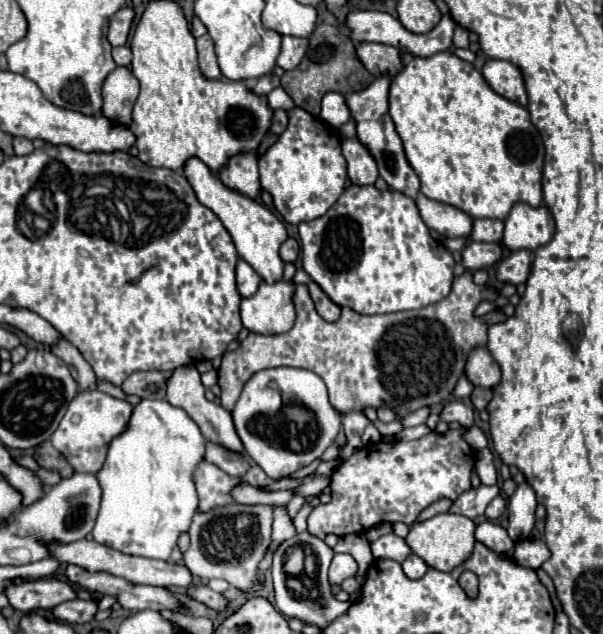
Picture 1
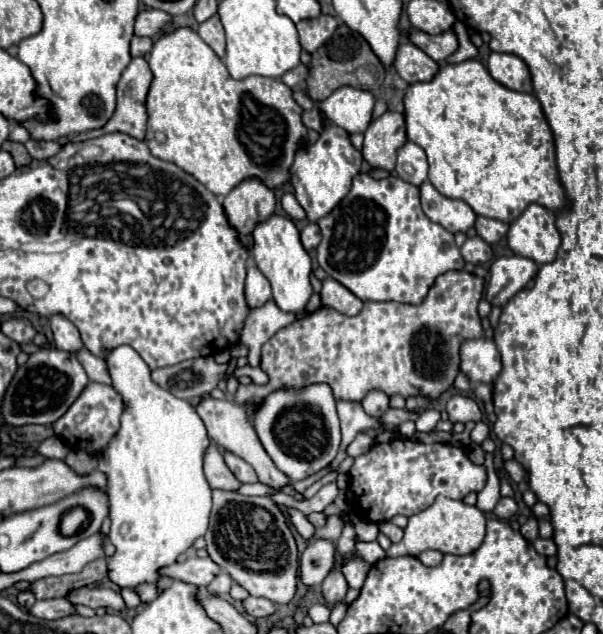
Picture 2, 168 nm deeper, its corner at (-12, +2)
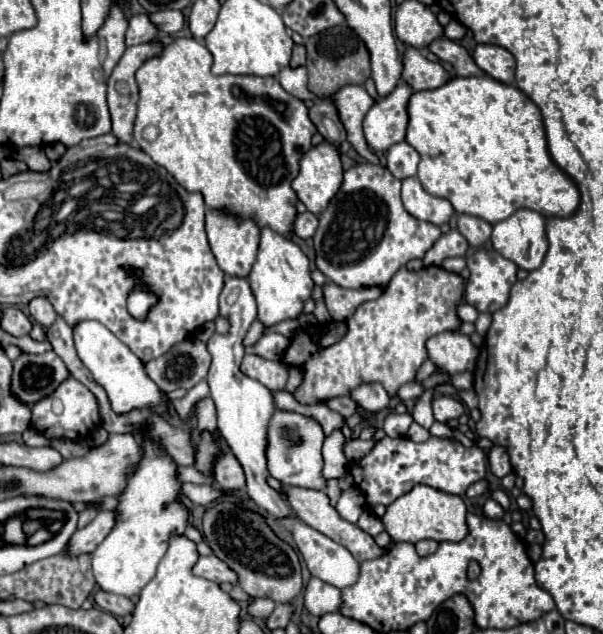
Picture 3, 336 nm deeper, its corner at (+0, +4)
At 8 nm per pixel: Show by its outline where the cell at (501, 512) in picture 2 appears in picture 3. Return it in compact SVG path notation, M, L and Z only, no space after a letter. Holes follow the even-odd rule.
M486 499L486 503L484 503L484 515L488 519L500 519L502 513L504 513L504 509L494 499Z

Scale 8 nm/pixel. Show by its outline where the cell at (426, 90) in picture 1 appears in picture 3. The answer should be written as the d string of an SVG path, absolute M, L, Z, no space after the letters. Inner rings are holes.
M474 75L474 77L452 77L448 79L442 87L438 89L428 89L428 91L418 91L410 95L408 101L408 129L406 129L406 143L410 143L418 153L420 153L420 163L418 163L418 179L422 183L422 187L436 197L444 197L452 203L452 207L456 209L456 213L468 213L474 217L480 217L488 223L498 223L504 221L506 217L510 217L514 211L526 207L532 211L538 211L542 215L550 215L550 217L564 217L564 215L572 215L580 203L580 195L576 185L572 183L572 179L568 175L564 175L554 161L550 159L548 147L546 147L546 133L544 133L544 123L542 123L542 115L538 115L538 107L536 103L524 95L518 87L514 85L506 85L500 83L488 75Z

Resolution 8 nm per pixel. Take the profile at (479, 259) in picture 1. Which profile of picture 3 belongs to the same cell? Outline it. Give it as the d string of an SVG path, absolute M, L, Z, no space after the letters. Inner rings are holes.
M450 231L442 235L440 241L436 241L436 245L428 251L428 255L422 261L424 265L442 265L442 261L448 257L464 257L468 249L468 241L458 231Z

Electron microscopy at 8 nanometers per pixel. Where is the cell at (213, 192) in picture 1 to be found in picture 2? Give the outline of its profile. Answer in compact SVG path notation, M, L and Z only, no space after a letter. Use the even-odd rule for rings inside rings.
M272 215L268 221L264 221L262 225L258 225L254 229L252 237L254 237L252 257L258 265L258 269L264 273L264 277L272 285L274 303L286 313L304 311L312 293L314 293L312 283L310 283L312 259L310 259L308 251L302 247L300 235L298 235L298 229L294 227L294 223L286 217Z

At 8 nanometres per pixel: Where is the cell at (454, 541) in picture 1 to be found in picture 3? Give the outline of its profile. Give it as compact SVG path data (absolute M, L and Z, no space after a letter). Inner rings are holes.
M416 485L412 493L406 493L404 497L398 497L392 505L388 505L386 515L382 517L382 523L386 527L386 533L392 537L392 543L384 547L386 551L392 549L396 543L418 543L422 539L432 539L438 543L440 541L458 543L468 533L466 505L462 497L432 489L426 485Z

